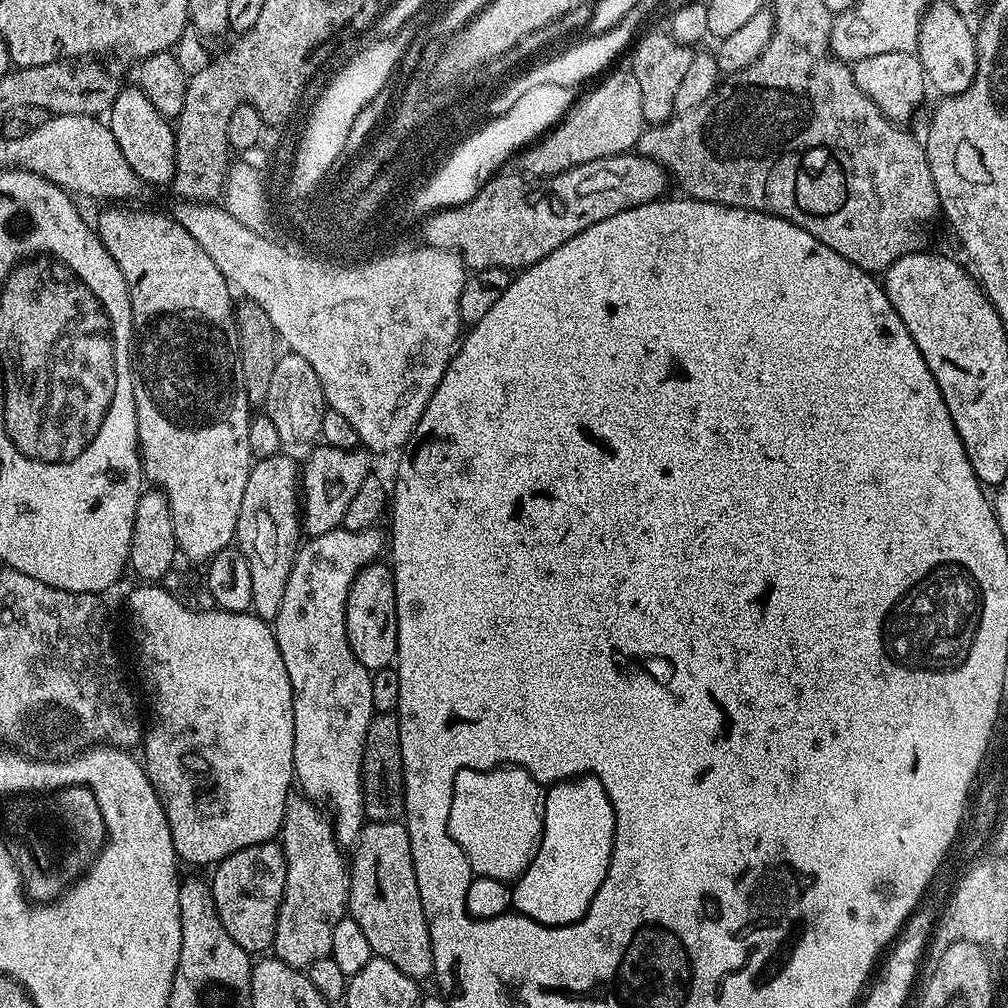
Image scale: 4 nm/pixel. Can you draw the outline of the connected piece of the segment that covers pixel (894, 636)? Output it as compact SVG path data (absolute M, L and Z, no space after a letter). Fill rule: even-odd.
M952 566L935 568L929 576L923 576L892 609L886 624L886 644L891 655L905 665L917 664L915 667L920 670L947 670L956 667L968 657L968 651L976 637L981 603L982 597L976 582L967 572Z

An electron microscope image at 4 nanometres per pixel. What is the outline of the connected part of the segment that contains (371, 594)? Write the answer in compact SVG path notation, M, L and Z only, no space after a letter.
M387 563L367 564L354 578L346 598L346 634L354 658L370 670L387 668L396 659L398 650L398 614L396 613L396 587L392 569Z

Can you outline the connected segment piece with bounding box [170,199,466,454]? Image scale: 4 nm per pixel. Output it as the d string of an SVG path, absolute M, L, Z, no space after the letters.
M181 199L170 209L170 215L173 220L178 221L182 230L186 230L186 234L190 234L190 238L194 238L194 242L198 242L202 246L202 250L206 250L206 254L210 254L214 266L218 266L218 270L222 270L229 285L241 297L252 300L258 306L262 306L262 310L266 310L266 315L270 317L277 337L283 343L285 340L291 351L297 352L299 356L306 358L306 362L310 362L310 366L314 366L314 374L318 374L318 382L322 382L325 405L331 411L342 414L342 418L350 421L350 426L354 426L354 434L358 434L360 444L372 454L392 452L395 448L396 451L403 449L412 437L416 423L422 418L438 382L442 382L442 374L446 374L448 363L451 362L454 349L462 336L460 299L462 298L462 286L466 279L466 265L462 257L445 248L419 246L420 248L408 248L405 252L393 250L388 260L381 260L377 265L373 265L367 259L360 264L323 264L322 261L315 260L312 256L291 252L290 249L283 248L282 245L275 244L272 240L267 240L267 235L250 230L250 226L242 226L242 222L238 222L238 218L231 216L223 206L216 202L197 203L195 200Z

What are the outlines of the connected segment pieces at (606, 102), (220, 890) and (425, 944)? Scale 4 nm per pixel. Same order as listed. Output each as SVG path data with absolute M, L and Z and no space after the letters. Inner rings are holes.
M628 70L607 76L599 81L601 84L585 100L584 97L577 99L567 116L551 132L544 133L515 157L514 164L521 168L517 169L525 177L547 178L598 158L628 154L635 149L646 127L642 118L638 78L634 78Z
M276 842L248 846L221 860L213 872L216 873L210 876L212 893L226 934L249 954L267 953L274 942L276 919L286 886L283 847Z
M400 820L365 823L350 852L347 915L366 934L373 956L394 962L402 974L417 982L433 975L432 939L418 894L418 878L414 878L410 834Z

